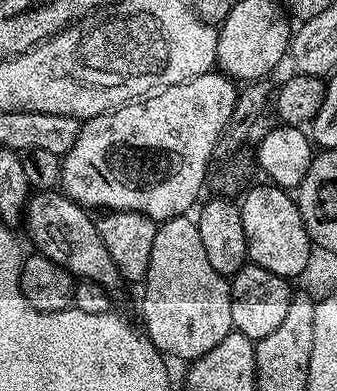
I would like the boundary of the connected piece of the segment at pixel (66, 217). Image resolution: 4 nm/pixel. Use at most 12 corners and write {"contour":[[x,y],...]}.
{"contour":[[37,191],[32,248],[113,291],[123,278],[96,220],[64,192]]}

